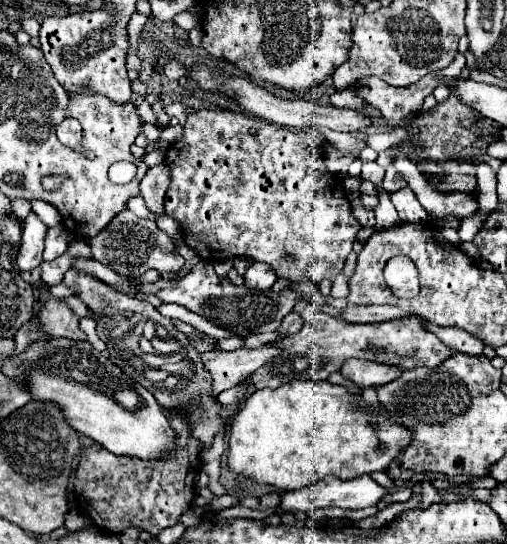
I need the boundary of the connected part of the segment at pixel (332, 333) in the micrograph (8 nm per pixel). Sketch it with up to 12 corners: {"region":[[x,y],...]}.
{"region":[[299,301],[296,335],[276,345],[308,357],[324,381],[350,357],[402,371],[452,357],[418,315],[356,325]]}

